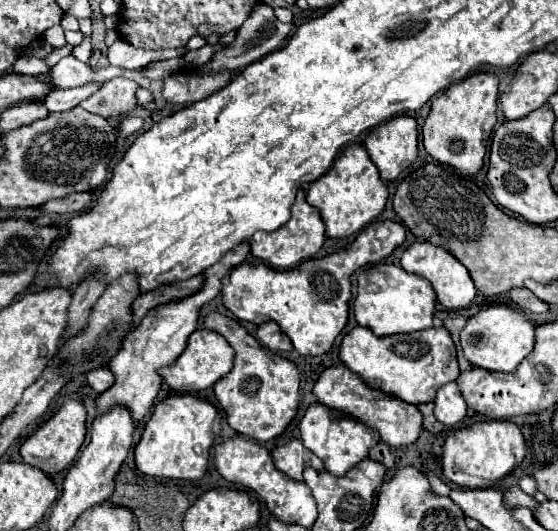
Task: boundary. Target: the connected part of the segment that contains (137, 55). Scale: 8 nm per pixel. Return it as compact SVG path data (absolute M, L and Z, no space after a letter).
M118 38L110 48L108 48L108 60L112 66L120 66L120 68L128 68L128 70L142 70L150 60L154 58L184 58L188 54L186 46L180 46L176 50L166 50L166 52L158 52L158 50L142 50L136 48L132 44L128 44L126 40Z

